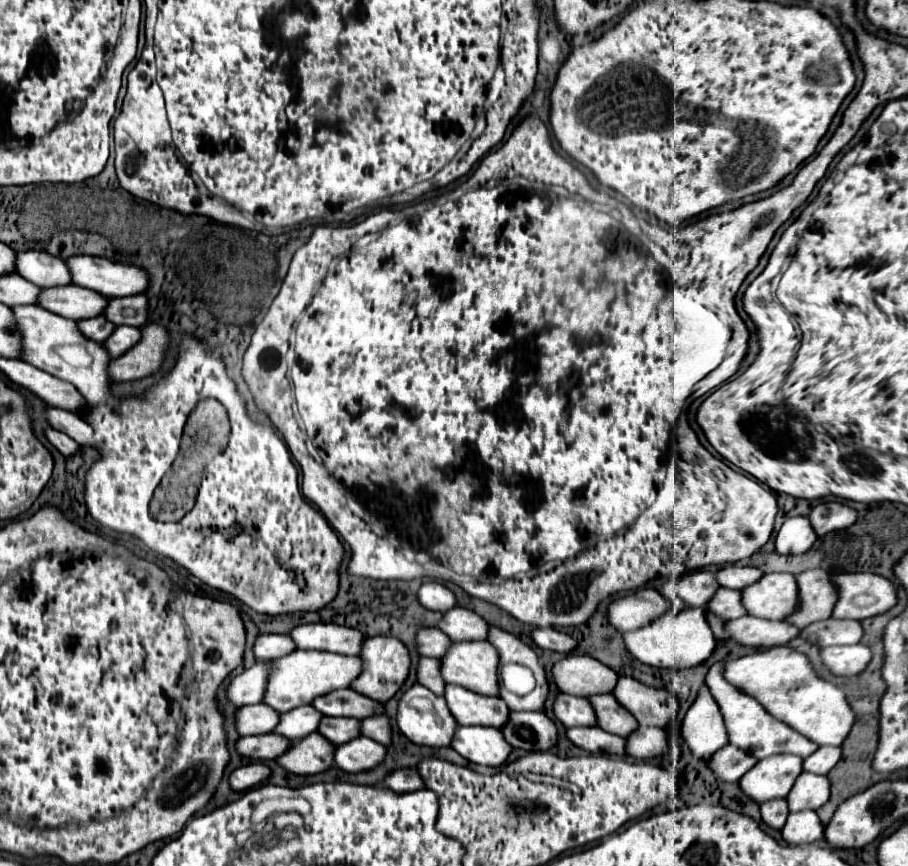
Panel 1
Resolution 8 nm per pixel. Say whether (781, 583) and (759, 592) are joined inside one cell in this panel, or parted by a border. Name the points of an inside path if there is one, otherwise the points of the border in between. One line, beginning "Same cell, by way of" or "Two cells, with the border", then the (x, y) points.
Same cell, by way of (769, 593)

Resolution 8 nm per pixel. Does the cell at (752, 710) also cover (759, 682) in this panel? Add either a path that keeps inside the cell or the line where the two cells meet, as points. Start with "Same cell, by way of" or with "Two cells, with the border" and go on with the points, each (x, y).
Two cells, with the border (731, 683), (754, 697), (756, 701), (759, 701), (766, 708), (770, 715), (779, 719)

